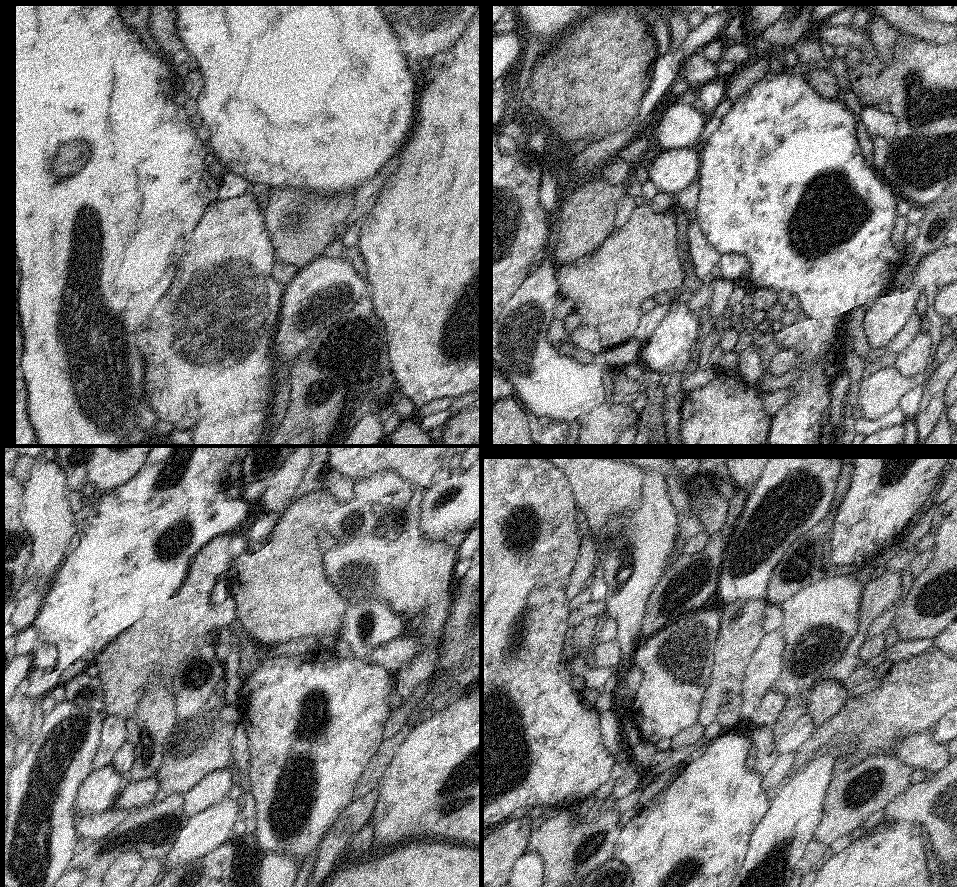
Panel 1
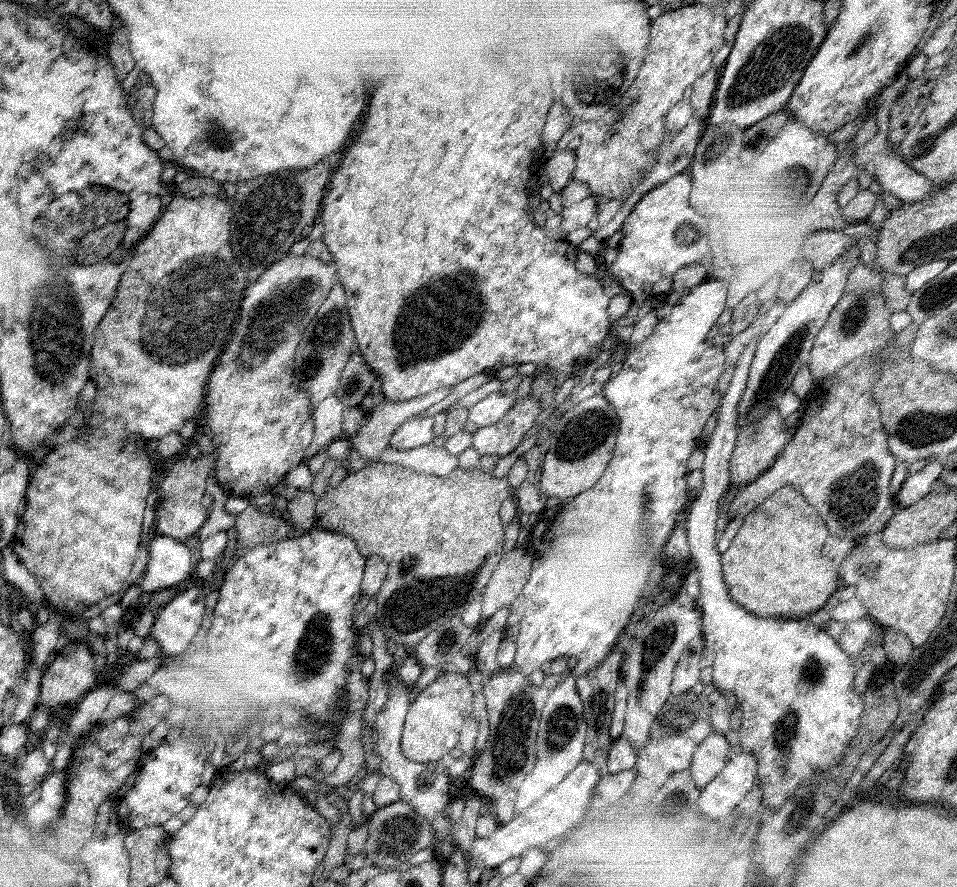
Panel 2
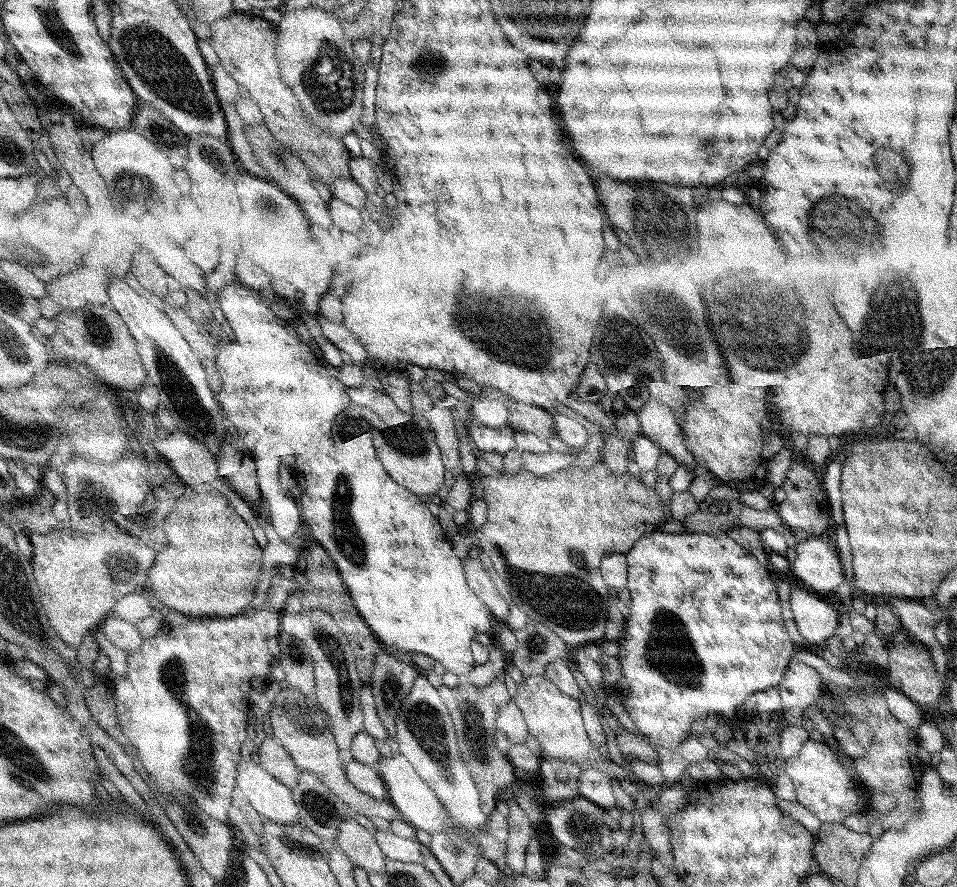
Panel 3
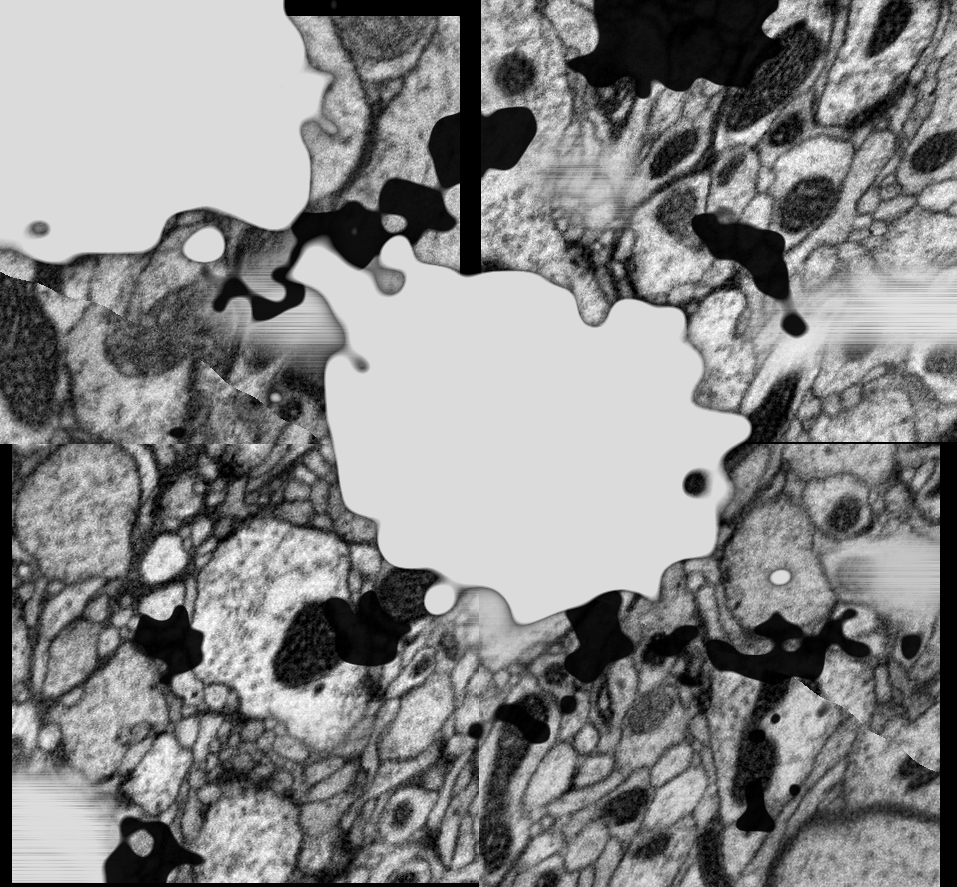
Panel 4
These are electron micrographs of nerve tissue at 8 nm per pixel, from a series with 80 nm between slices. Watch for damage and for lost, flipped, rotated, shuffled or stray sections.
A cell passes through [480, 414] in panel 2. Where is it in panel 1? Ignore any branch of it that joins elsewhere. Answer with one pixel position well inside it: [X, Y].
[525, 873]

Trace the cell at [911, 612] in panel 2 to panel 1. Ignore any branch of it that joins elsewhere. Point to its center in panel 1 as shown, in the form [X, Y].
[414, 576]

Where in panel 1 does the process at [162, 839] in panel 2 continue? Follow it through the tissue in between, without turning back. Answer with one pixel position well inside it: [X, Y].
[602, 423]

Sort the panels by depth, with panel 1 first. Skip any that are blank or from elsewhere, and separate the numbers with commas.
1, 4, 3, 2

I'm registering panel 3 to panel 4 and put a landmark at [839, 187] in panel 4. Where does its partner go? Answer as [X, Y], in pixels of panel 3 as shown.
[105, 185]

